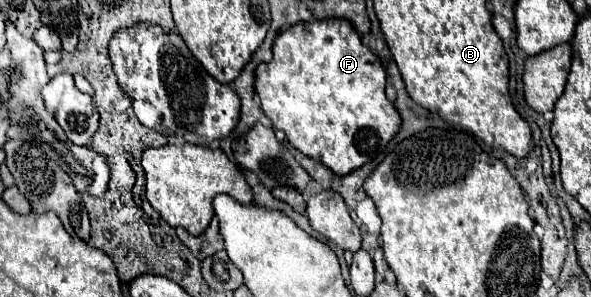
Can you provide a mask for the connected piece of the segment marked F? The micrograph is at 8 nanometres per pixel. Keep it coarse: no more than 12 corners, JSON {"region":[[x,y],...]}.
{"region":[[344,19],[298,23],[258,65],[274,129],[336,175],[402,121]]}

